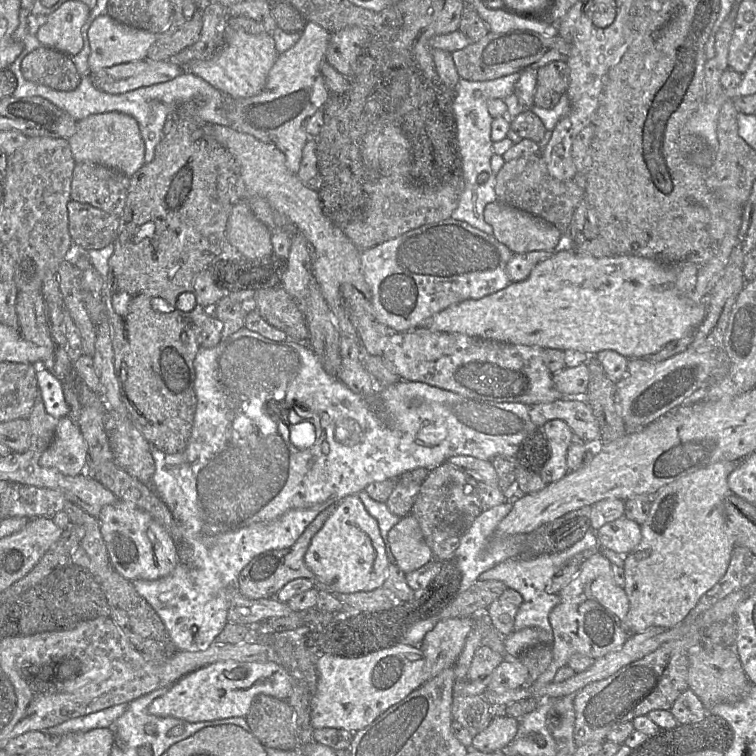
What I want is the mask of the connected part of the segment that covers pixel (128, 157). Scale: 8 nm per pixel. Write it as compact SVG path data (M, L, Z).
M111 111L89 115L77 122L76 131L68 139L76 163L94 162L132 177L144 164L144 141L137 121L130 115Z

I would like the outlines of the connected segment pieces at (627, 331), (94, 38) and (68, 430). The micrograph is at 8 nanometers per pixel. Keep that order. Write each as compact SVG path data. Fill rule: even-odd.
M572 250L555 253L550 258L538 263L531 271L529 277L521 282L511 282L504 289L487 295L481 299L465 300L449 306L433 315L420 327L436 332L461 333L473 337L495 340L504 343L538 346L543 349L576 350L588 355L596 355L600 351L611 350L628 359L643 358L660 351L669 342L679 340L691 333L704 321L707 313L707 304L696 304L685 298L675 287L676 268L673 265L660 263L656 260L633 255L619 255L613 257L596 258L589 255L578 254Z
M106 14L93 21L88 37L88 66L91 72L146 58L157 34L121 24Z
M69 416L60 418L51 444L40 457L40 465L77 476L85 472L88 459L88 447L79 425Z

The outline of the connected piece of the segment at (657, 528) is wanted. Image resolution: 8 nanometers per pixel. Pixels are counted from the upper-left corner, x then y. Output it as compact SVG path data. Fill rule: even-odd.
M720 461L708 465L695 472L687 474L659 489L655 494L648 495L652 498L651 508L645 522L641 527L641 540L627 555L624 555L624 591L629 601L629 611L623 621L623 629L629 634L645 631L651 626L673 627L680 623L695 607L700 597L711 589L726 573L731 559L731 554L736 546L734 535L726 521L724 514L724 501L732 494L728 486L728 476L737 467L739 461Z

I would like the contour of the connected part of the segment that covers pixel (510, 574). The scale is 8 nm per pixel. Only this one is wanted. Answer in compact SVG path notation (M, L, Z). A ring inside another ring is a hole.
M590 527L581 540L562 552L540 555L534 558L510 558L481 573L478 580L498 580L503 582L506 587L519 592L522 595L523 602L515 617L514 630L527 627L541 629L548 635L547 644L552 646L553 630L549 621L549 614L559 604L560 595L559 593L548 594L546 587L551 583L554 575L576 555L597 546L599 546L597 531Z

